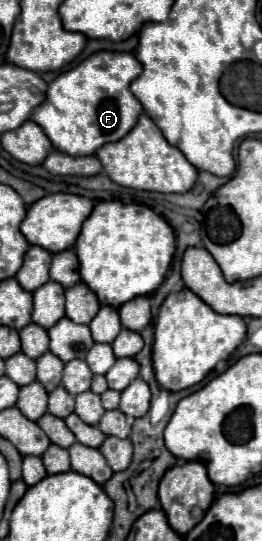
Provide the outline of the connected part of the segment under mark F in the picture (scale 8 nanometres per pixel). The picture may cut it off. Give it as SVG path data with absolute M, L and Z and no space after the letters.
M96 52L84 62L80 62L74 70L62 72L46 92L44 104L40 104L32 120L44 128L44 134L52 140L52 146L58 152L64 152L68 156L92 156L98 148L110 142L118 142L124 138L138 122L138 116L142 114L142 104L132 96L130 82L140 76L140 62L130 52Z

